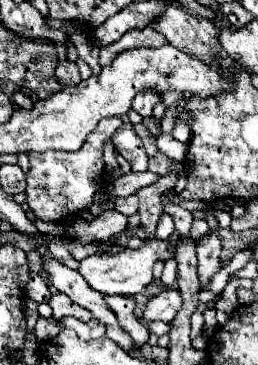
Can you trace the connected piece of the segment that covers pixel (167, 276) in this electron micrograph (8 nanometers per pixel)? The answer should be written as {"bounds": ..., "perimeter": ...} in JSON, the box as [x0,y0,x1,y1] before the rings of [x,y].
{"bounds":[161,258,177,286],"perimeter":[[[175,258],[169,259],[165,262],[163,273],[161,275],[161,281],[166,286],[171,286],[177,276],[177,262]]]}

